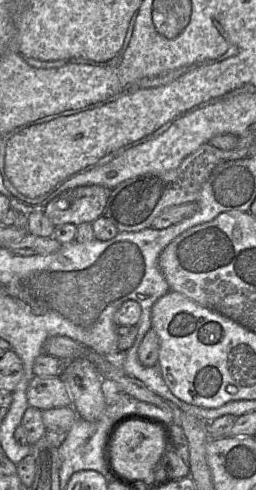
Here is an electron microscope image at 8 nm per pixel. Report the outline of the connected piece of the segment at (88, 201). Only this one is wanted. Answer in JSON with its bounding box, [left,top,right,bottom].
[42,186,111,227]

